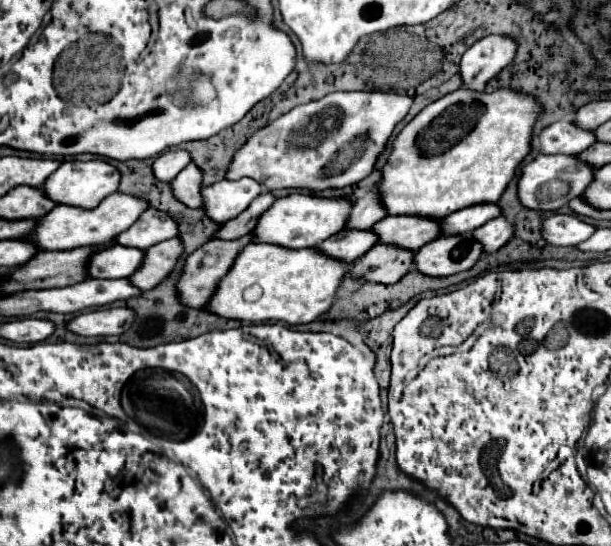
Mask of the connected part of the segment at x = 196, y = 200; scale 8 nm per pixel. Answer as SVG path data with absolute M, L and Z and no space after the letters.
M190 162L172 182L174 196L190 208L202 208L202 170Z

